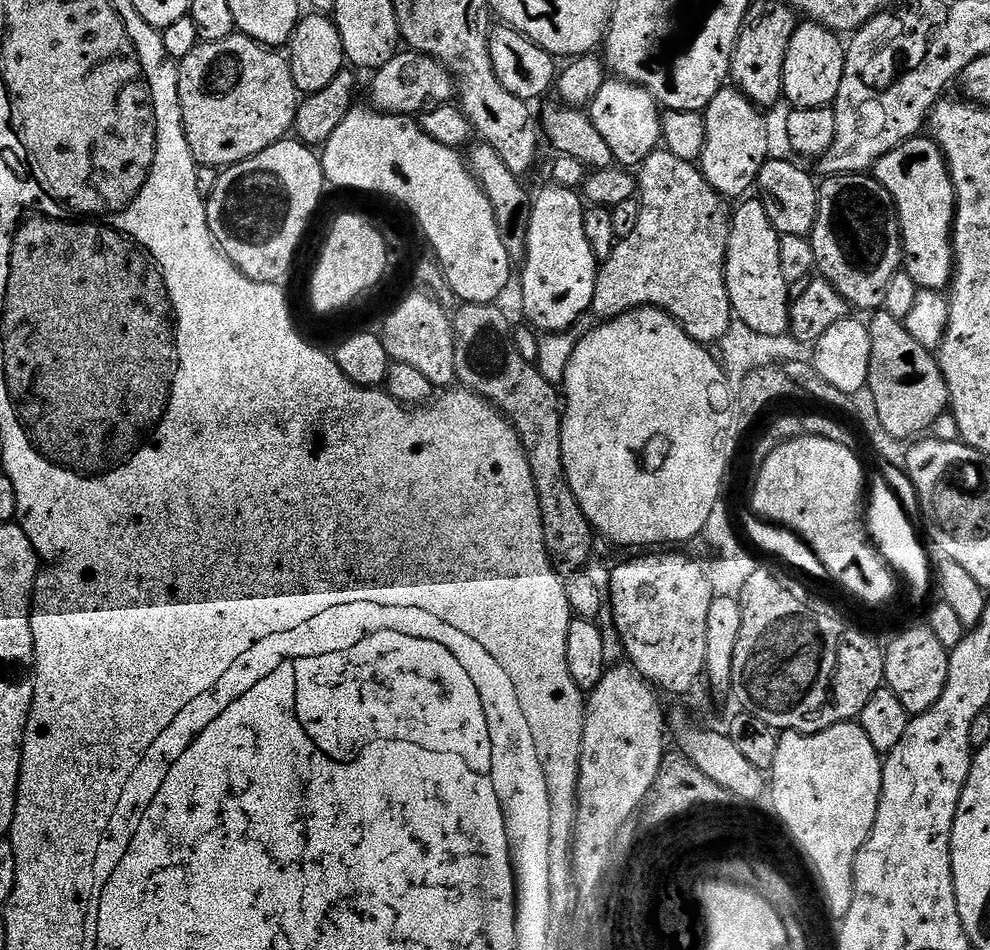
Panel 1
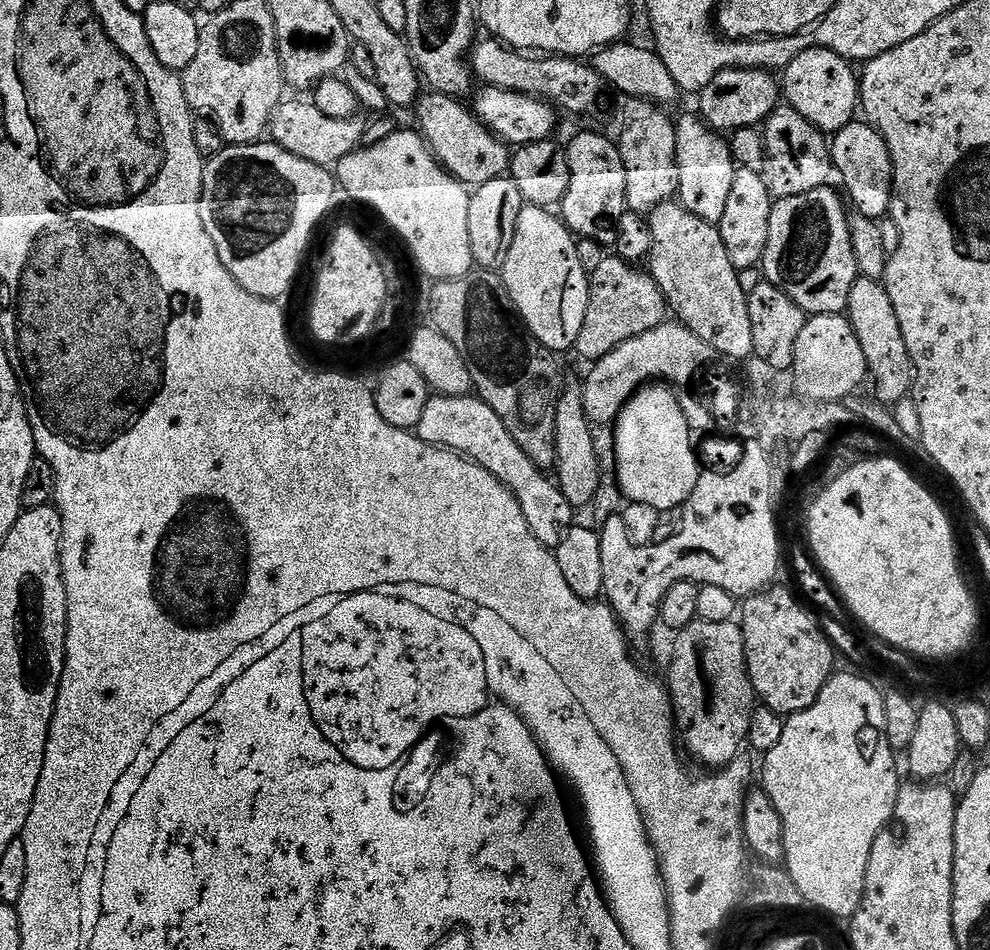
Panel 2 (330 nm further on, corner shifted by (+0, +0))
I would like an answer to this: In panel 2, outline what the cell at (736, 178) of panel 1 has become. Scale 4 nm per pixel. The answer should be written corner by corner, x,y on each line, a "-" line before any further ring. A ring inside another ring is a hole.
699,115
679,117
676,120
676,161
679,203
686,210
698,214
698,218
719,225
722,213
726,211
726,202
730,202
730,194
734,190
738,167
731,143

